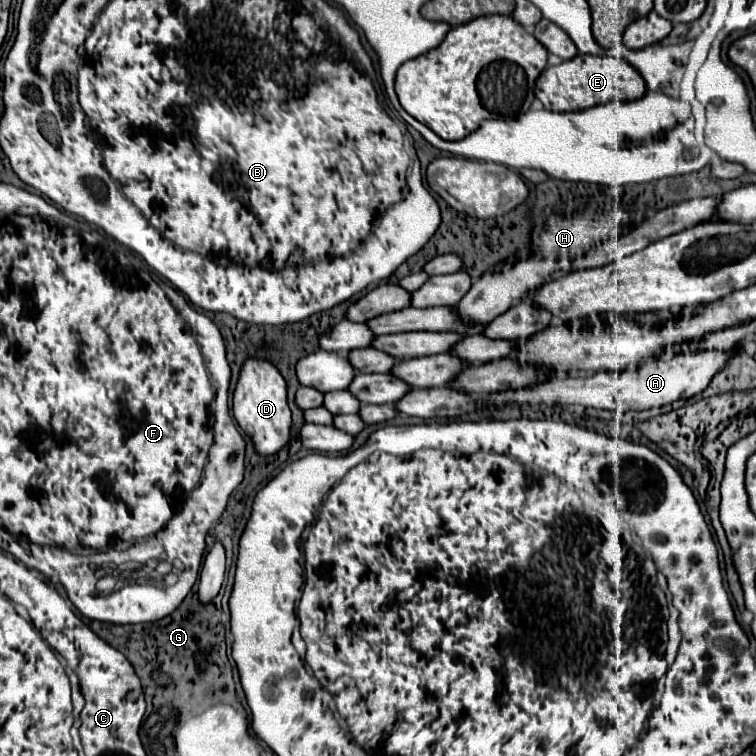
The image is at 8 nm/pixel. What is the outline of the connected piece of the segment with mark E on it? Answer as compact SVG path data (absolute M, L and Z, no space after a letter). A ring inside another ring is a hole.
M577 55L569 61L563 61L557 67L547 67L535 85L535 97L549 111L577 111L589 109L595 105L617 101L635 101L645 95L647 87L639 71L615 57L597 57L597 55Z

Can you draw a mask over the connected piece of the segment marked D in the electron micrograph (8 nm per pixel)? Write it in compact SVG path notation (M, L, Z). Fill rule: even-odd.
M247 359L241 367L239 383L233 393L233 415L241 431L249 435L255 451L263 457L279 453L291 441L291 409L287 403L287 385L281 373L267 361Z

